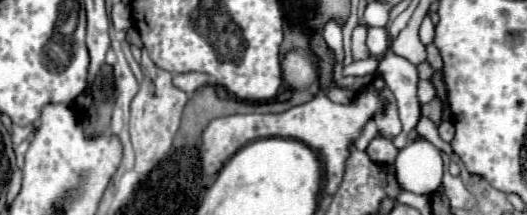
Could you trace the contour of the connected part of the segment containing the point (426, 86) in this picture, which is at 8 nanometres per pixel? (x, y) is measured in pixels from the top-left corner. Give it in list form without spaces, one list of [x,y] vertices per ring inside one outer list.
[[[419,79],[419,101],[429,103],[435,97],[435,87],[433,81],[429,79]]]

